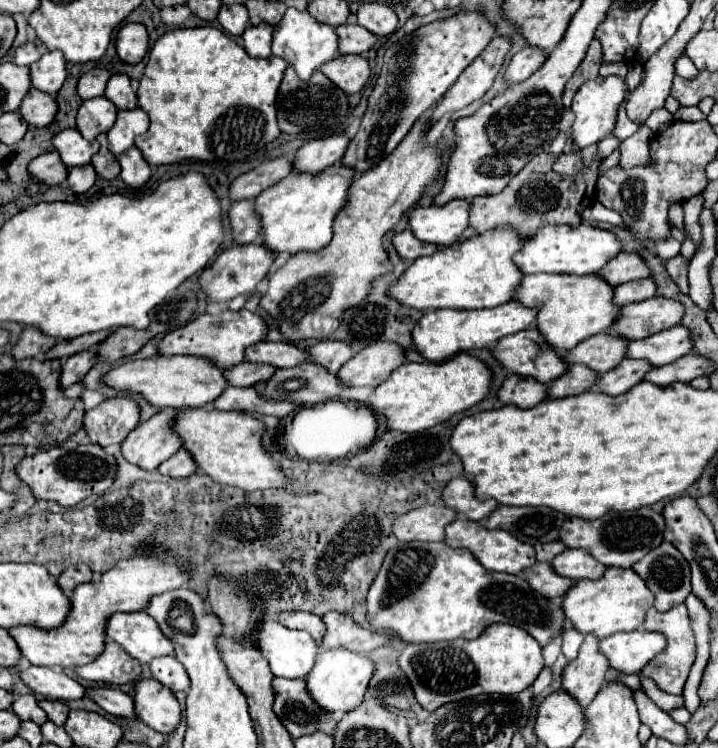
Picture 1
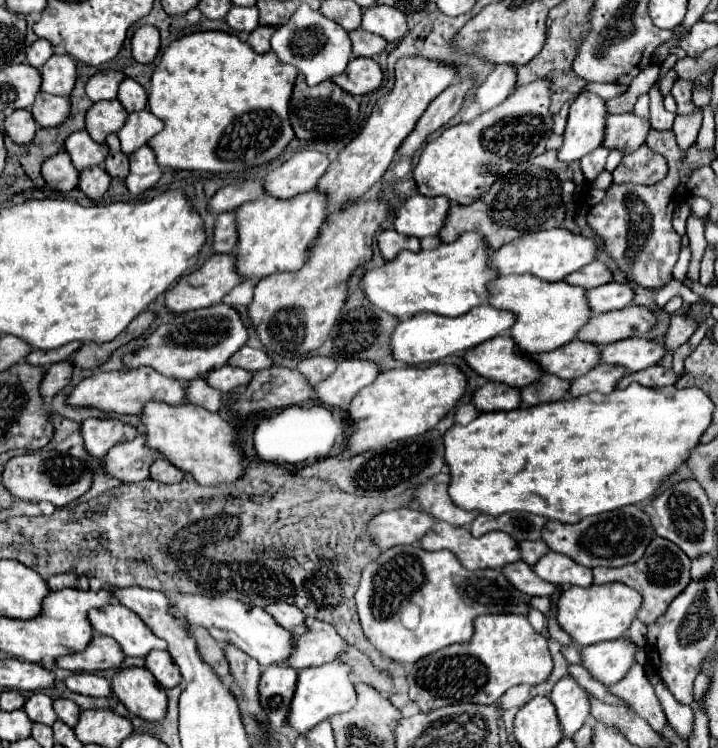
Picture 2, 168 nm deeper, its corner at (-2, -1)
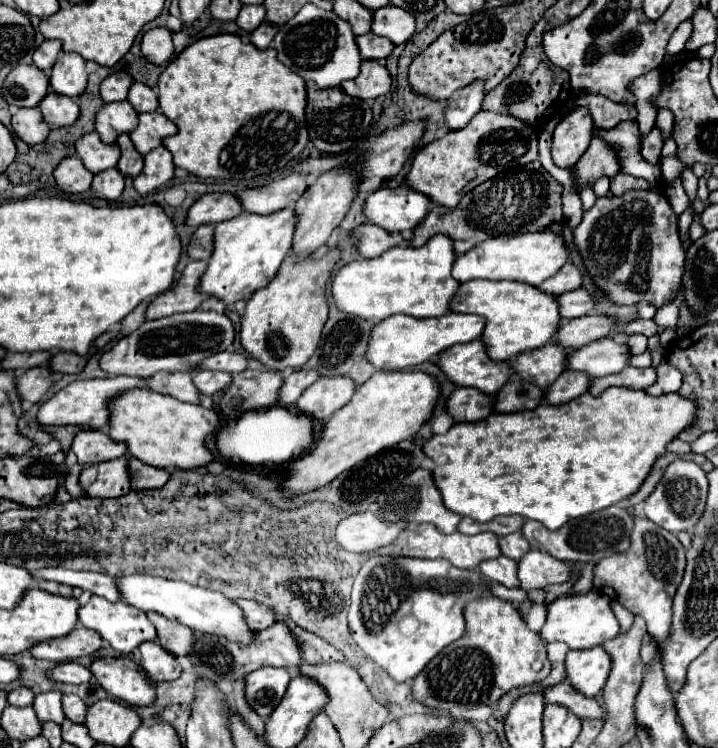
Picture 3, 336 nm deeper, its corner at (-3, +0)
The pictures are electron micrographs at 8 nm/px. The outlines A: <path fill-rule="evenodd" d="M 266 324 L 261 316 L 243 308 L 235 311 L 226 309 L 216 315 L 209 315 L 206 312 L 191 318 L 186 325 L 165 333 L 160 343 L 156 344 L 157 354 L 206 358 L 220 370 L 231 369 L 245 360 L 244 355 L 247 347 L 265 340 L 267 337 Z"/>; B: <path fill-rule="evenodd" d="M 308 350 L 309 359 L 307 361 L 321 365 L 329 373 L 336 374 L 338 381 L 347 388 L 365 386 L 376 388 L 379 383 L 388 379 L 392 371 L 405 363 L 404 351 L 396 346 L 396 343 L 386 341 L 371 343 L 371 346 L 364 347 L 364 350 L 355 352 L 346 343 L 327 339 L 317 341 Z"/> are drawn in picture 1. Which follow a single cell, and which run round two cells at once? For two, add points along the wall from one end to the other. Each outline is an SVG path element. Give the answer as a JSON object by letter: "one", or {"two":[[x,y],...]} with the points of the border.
{"A":"one","B":{"two":[[355,352],[345,363],[334,373]]}}

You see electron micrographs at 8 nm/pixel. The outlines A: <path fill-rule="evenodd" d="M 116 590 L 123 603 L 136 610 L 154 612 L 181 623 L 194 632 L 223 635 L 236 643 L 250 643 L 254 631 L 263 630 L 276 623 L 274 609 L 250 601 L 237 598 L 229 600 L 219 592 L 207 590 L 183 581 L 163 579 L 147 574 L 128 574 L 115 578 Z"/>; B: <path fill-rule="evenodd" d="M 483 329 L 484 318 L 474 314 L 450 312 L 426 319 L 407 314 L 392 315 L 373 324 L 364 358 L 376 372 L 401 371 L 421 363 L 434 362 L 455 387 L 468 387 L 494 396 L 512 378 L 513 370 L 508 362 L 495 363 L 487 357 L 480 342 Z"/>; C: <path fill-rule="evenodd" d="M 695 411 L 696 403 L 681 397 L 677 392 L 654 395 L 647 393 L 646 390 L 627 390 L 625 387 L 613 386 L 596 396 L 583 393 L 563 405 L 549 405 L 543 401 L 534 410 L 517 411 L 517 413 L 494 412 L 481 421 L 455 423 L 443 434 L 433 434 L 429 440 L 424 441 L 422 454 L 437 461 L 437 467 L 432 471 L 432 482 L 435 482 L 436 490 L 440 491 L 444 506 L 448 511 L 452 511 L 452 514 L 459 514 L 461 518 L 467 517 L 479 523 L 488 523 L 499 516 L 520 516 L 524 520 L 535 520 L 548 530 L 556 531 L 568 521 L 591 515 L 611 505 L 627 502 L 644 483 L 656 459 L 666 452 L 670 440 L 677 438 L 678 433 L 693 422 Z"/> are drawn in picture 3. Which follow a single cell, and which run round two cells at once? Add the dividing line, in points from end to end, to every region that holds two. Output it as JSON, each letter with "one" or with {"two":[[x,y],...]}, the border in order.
{"A":{"two":[[232,600],[241,612],[246,624],[254,630]]},"B":{"two":[[479,339],[475,338],[449,346],[434,361]]},"C":"one"}

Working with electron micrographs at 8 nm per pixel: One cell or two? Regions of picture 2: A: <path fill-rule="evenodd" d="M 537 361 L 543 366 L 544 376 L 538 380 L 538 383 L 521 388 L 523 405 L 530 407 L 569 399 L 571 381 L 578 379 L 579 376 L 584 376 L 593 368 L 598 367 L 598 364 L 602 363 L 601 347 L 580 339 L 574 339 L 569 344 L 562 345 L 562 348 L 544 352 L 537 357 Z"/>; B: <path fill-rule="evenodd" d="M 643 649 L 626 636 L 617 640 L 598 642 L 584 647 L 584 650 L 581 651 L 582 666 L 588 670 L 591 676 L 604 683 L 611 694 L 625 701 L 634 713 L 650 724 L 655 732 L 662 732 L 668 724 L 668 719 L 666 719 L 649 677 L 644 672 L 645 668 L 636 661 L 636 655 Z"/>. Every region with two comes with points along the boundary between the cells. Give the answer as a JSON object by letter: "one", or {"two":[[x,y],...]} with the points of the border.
{"A":{"two":[[545,373],[553,373],[564,379],[571,380]]},"B":{"two":[[637,663],[629,669],[624,677],[608,687]]}}

